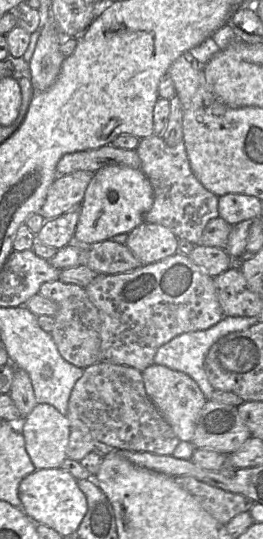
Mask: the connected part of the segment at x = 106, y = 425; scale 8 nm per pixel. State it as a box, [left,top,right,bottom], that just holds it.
[67,361,180,455]

